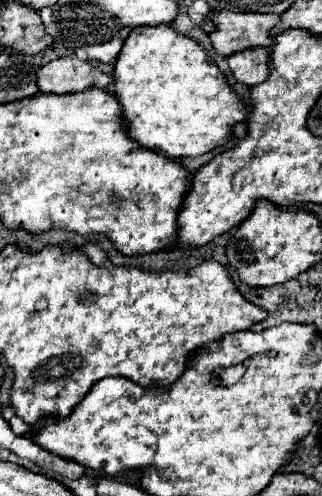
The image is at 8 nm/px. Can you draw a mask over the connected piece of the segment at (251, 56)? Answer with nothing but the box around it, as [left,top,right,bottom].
[227,48,269,86]

